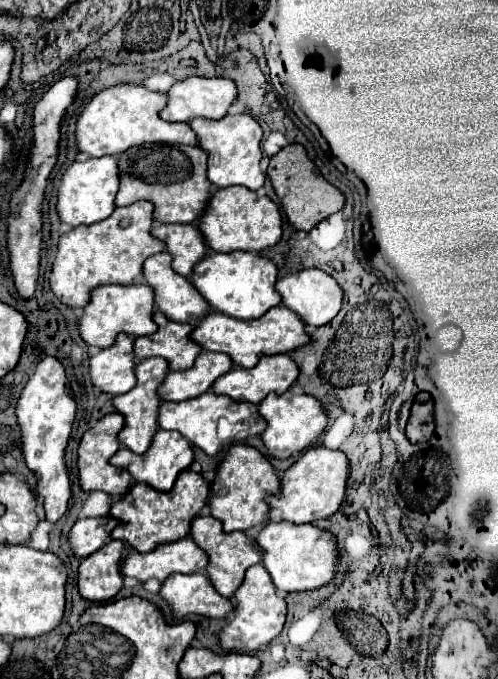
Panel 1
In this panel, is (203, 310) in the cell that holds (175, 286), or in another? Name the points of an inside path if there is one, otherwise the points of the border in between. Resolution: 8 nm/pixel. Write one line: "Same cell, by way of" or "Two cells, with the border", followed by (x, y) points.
Same cell, by way of (178, 293), (195, 298)

